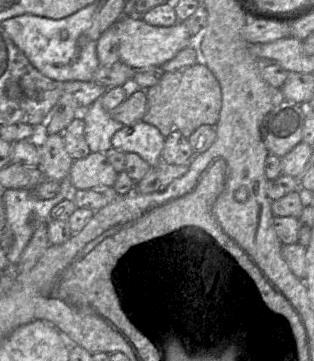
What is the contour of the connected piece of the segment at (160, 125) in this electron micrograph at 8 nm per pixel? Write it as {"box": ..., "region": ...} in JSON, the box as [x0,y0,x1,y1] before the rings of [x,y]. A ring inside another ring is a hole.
{"box":[142,61,222,138],"region":[[[203,61],[175,72],[165,72],[156,85],[145,91],[147,111],[142,121],[157,127],[164,137],[172,132],[179,132],[189,138],[198,127],[215,126],[218,122],[222,106],[221,87]]]}

